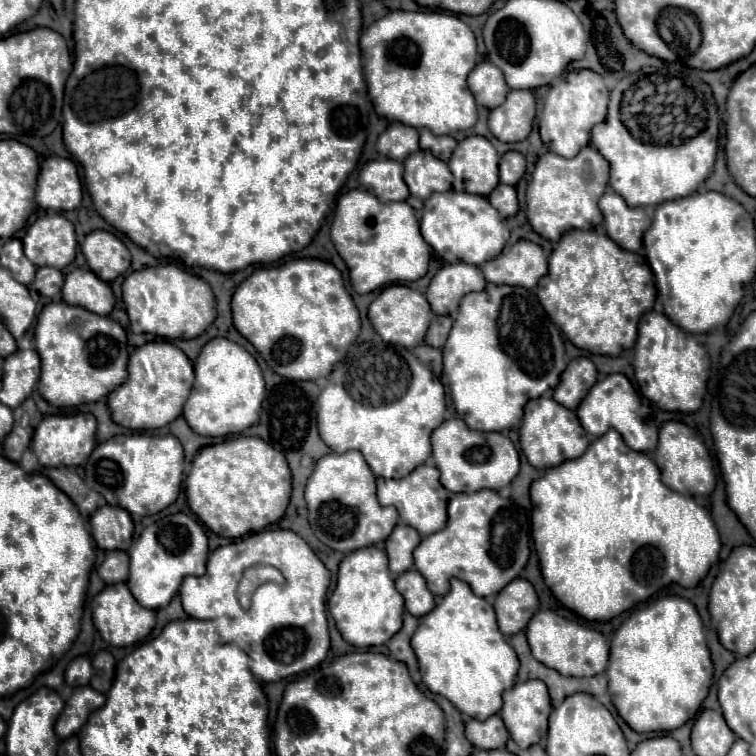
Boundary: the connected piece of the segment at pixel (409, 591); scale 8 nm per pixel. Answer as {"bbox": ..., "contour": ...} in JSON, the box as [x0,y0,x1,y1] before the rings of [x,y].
{"bbox":[396,569,434,617],"contour":[[[410,569],[402,575],[398,575],[396,589],[404,597],[406,611],[414,617],[422,617],[434,607],[434,595],[428,591],[424,577],[416,569]]]}

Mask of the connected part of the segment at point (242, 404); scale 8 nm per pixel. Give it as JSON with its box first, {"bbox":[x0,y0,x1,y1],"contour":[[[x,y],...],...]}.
{"bbox":[182,337,264,437],"contour":[[[224,337],[208,341],[194,363],[194,373],[196,381],[182,415],[198,435],[226,437],[242,433],[258,421],[264,401],[264,377],[256,359],[244,347]]]}

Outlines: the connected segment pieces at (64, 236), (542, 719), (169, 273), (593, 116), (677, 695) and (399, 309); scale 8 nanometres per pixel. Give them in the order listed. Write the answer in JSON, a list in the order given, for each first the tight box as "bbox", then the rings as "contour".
[{"bbox":[22,215,76,269],"contour":[[[62,215],[40,217],[26,229],[22,245],[24,255],[34,261],[36,267],[62,269],[76,257],[74,225]]]},{"bbox":[500,681,550,749],"contour":[[[524,681],[504,693],[500,717],[518,747],[528,749],[546,737],[550,709],[546,685],[542,681]]]},{"bbox":[124,265,216,339],"contour":[[[158,265],[134,271],[124,279],[124,305],[134,333],[152,333],[166,339],[194,339],[216,319],[216,301],[204,279],[176,265]]]},{"bbox":[540,69,608,157],"contour":[[[592,69],[570,71],[566,73],[566,77],[560,77],[546,95],[540,119],[540,137],[542,141],[546,141],[550,151],[562,157],[574,157],[582,147],[588,145],[592,127],[598,121],[606,119],[606,111],[608,87],[604,85],[602,77],[598,77],[598,73],[594,73]]]},{"bbox":[608,595,712,733],"contour":[[[676,595],[634,609],[612,639],[608,691],[620,717],[640,733],[672,731],[694,717],[712,685],[712,661],[696,607]]]},{"bbox":[368,285,430,347],"contour":[[[390,285],[386,287],[372,303],[368,309],[368,319],[372,323],[372,327],[378,331],[378,335],[386,341],[386,343],[394,343],[394,345],[402,345],[402,347],[416,347],[424,341],[424,335],[428,331],[430,325],[430,305],[426,301],[426,297],[406,285]]]}]

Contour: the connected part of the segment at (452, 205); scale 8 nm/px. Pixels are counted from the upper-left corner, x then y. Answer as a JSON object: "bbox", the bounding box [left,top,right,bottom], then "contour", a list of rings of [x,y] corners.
{"bbox":[420,191,510,265],"contour":[[[456,191],[432,193],[430,199],[424,201],[420,233],[446,263],[466,261],[470,265],[480,265],[498,257],[510,235],[510,231],[502,225],[498,211],[486,201],[486,197]]]}

